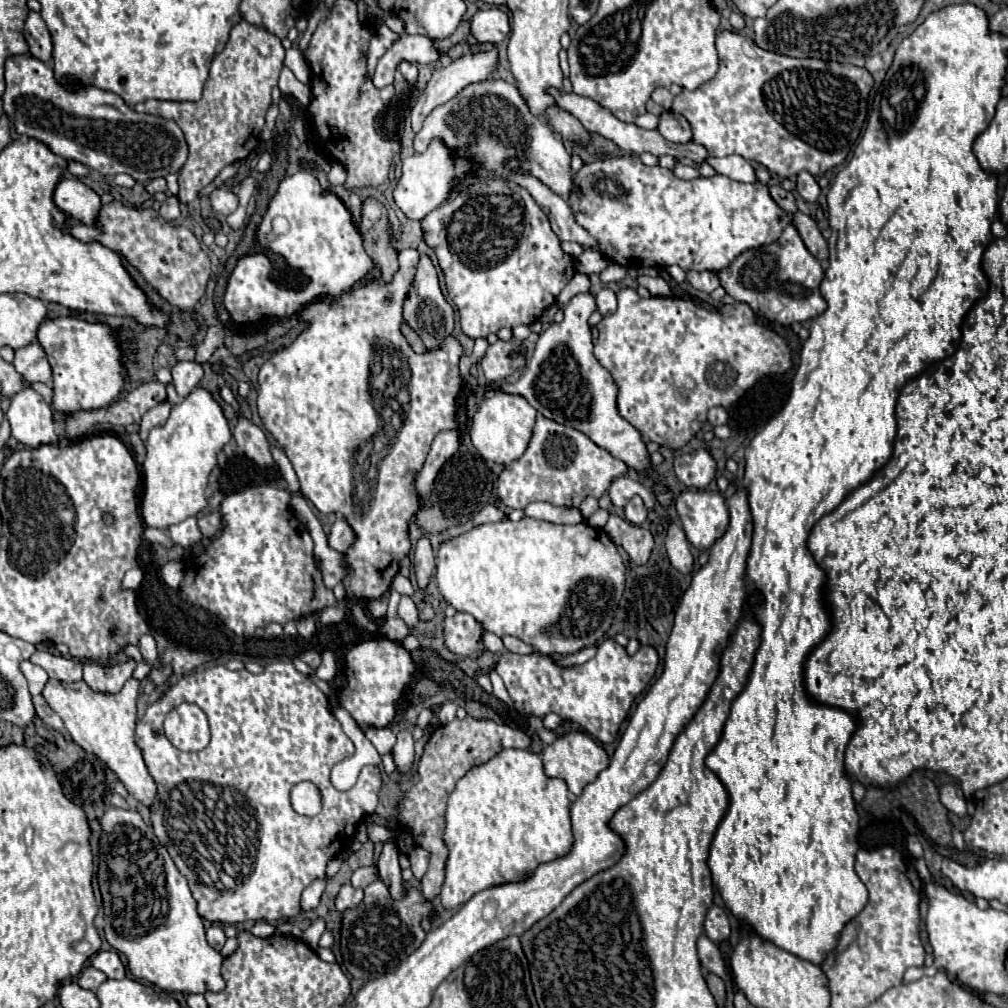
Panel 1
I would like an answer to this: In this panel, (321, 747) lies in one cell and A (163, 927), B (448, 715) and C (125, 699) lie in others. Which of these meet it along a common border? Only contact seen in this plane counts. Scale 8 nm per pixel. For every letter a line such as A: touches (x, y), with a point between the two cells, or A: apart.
A: touches (178, 870)
B: apart
C: touches (144, 761)

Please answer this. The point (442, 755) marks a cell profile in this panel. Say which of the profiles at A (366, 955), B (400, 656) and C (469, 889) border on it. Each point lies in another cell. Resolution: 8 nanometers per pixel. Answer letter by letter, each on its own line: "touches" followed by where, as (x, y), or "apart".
A: touches (425, 896)
B: apart
C: touches (448, 799)

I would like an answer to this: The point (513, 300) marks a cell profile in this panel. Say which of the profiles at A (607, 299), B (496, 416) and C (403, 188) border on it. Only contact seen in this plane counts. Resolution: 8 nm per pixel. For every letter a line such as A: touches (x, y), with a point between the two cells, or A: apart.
A: apart
B: apart
C: touches (432, 211)

